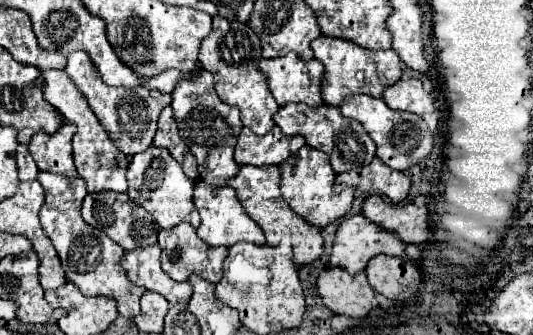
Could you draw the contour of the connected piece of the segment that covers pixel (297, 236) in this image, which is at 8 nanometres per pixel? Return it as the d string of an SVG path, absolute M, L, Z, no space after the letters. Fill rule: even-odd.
M241 166L239 174L227 182L227 186L231 186L237 194L237 198L241 200L245 212L259 224L259 228L263 230L267 244L269 246L277 246L281 242L281 234L289 236L289 242L293 246L293 262L297 266L307 266L313 260L317 260L323 252L323 238L321 232L317 228L313 228L311 224L307 224L301 216L297 216L289 204L281 198L279 192L279 170L277 166Z

